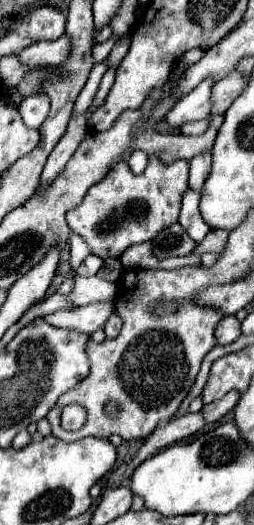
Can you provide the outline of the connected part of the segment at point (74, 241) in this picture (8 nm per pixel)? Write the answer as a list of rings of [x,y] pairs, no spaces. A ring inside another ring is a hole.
[[[71,234],[69,236],[69,246],[71,246],[71,252],[69,252],[71,254],[71,268],[77,270],[81,266],[81,262],[91,254],[91,250],[85,244],[85,240],[79,238],[77,234]]]

